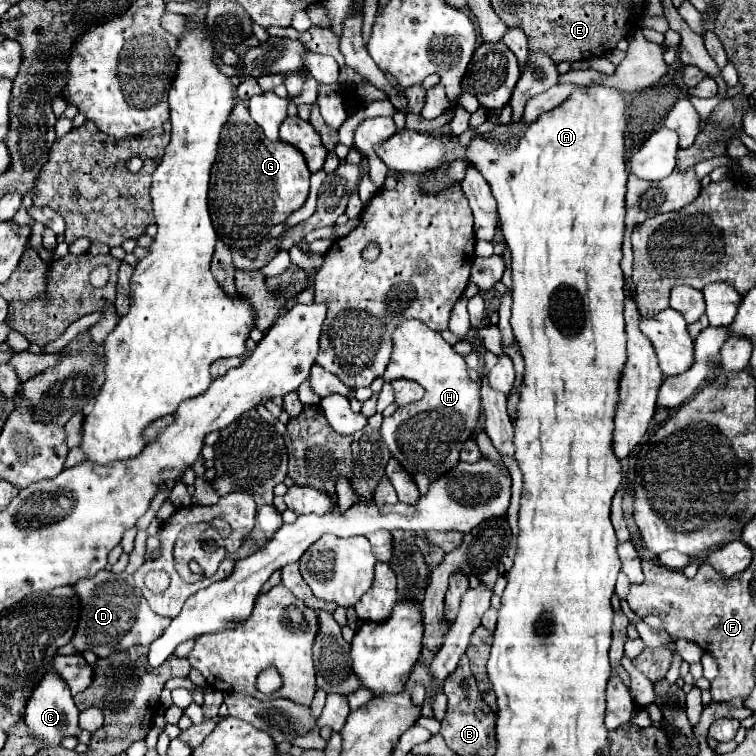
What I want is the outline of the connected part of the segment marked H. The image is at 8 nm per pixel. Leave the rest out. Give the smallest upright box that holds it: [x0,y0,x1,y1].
[380,319,480,493]

